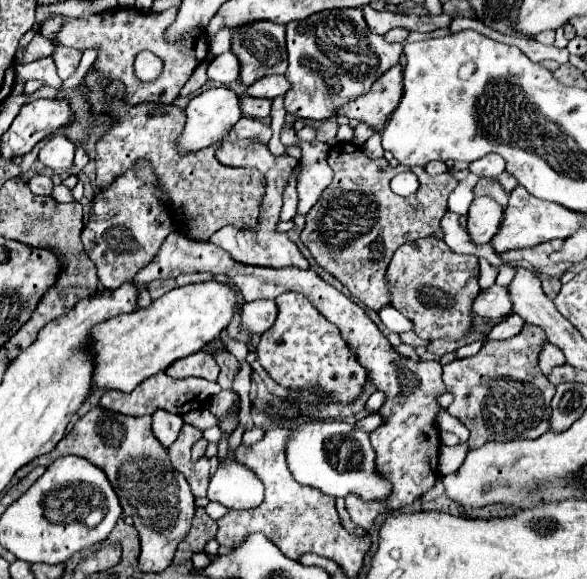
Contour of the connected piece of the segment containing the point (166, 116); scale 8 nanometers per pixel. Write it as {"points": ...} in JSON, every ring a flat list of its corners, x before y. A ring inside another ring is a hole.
{"points":[[112,82,108,86,108,94,112,98,112,112,110,116,114,118,114,126,110,128,110,132,96,144,96,186,98,188,106,188,108,184,112,184,116,180,116,176,120,176,122,172,126,172,132,164,136,164,136,160,140,158,148,158,158,174,160,186,162,190,170,196,168,198,168,208,170,212,176,216,176,220,180,224,188,224,190,226,190,236,198,238,198,240,208,240,208,236,216,230,220,230,222,226,236,226,236,228,252,228,258,220,258,210,264,198,264,186,266,186,266,178,262,172,258,170,236,170,236,168,228,168,222,166,214,152,218,148,218,144,214,144,212,148,204,148,204,152,196,152,194,156,180,156,176,152,176,146,172,144,172,140,176,140,176,136,180,136,180,132,184,130,184,112,172,104,164,106,164,104,152,104,152,102,144,102,138,104,134,108,128,108,122,100,122,84,120,82]]}

